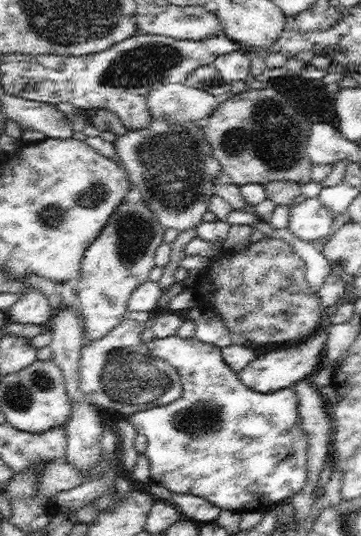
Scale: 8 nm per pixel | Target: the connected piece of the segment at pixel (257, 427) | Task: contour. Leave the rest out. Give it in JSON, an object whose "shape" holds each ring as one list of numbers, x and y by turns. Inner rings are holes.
{"shape":[[172,335,171,337,165,337,165,339,155,339,149,343,149,346,153,355,157,356,160,361,177,367,181,375,183,375,184,381,184,395,179,400,175,401,175,403,130,415,130,420,133,422,133,425,148,439,148,447,145,454,150,461,151,476,154,482,168,488,171,492,175,491,177,493,187,493,207,498,209,501,214,501,224,510,258,510,264,513,270,511,274,506,289,501,292,497,299,495,299,493,305,489,307,479,309,479,309,432,307,432,305,426,303,426,299,393,295,393,295,391,290,388,267,394,251,389,243,379,241,379,240,372,235,371,231,365,229,365,228,360,225,359,224,347,219,347,219,345,213,343,205,343,205,341,197,337,197,335,193,338,185,339,179,337,179,335]]}

